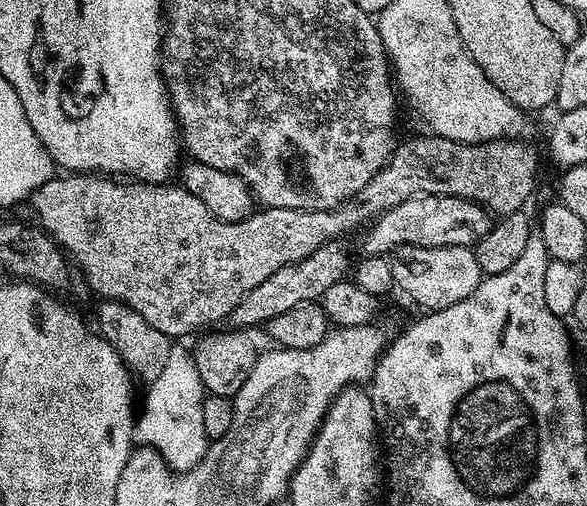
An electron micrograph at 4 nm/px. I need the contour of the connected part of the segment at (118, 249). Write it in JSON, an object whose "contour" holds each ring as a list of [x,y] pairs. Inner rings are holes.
{"contour":[[[430,133],[422,135],[419,139],[410,139],[407,143],[402,143],[393,148],[390,158],[386,160],[376,173],[376,177],[372,177],[372,181],[368,181],[368,185],[364,185],[364,189],[360,189],[360,193],[353,195],[351,199],[346,199],[340,205],[336,205],[327,211],[305,211],[304,209],[284,209],[283,207],[267,207],[265,209],[255,210],[247,219],[241,219],[235,223],[228,221],[220,221],[213,213],[204,205],[204,201],[200,201],[200,197],[196,197],[191,191],[187,191],[185,186],[170,187],[171,185],[163,185],[160,183],[139,183],[137,181],[115,181],[110,177],[99,177],[94,173],[66,173],[61,177],[50,179],[38,191],[34,192],[28,200],[28,206],[34,210],[34,215],[39,219],[41,230],[45,231],[67,256],[72,257],[78,262],[80,270],[86,274],[86,279],[90,282],[92,290],[98,294],[98,297],[109,297],[111,300],[125,301],[131,307],[142,315],[144,321],[152,325],[154,329],[158,329],[160,333],[169,335],[171,340],[178,341],[181,335],[190,335],[193,331],[201,332],[203,329],[209,328],[211,325],[218,325],[221,321],[229,320],[232,309],[236,309],[236,305],[240,305],[240,301],[248,293],[252,293],[252,289],[256,289],[256,285],[260,285],[260,281],[264,281],[268,277],[272,277],[272,273],[276,273],[276,269],[284,269],[284,265],[300,261],[304,257],[308,257],[316,249],[320,249],[320,245],[326,242],[337,240],[339,237],[345,236],[345,231],[352,231],[360,226],[362,222],[373,221],[379,215],[384,214],[388,209],[392,209],[396,205],[400,205],[400,201],[408,201],[417,195],[451,195],[452,197],[460,197],[461,199],[470,199],[474,203],[480,203],[487,211],[497,213],[499,216],[511,215],[513,211],[521,211],[527,205],[530,194],[534,191],[534,186],[538,183],[538,151],[530,143],[525,143],[525,138],[517,139],[493,139],[487,143],[461,143],[460,141],[452,141],[445,139],[439,135]]]}

